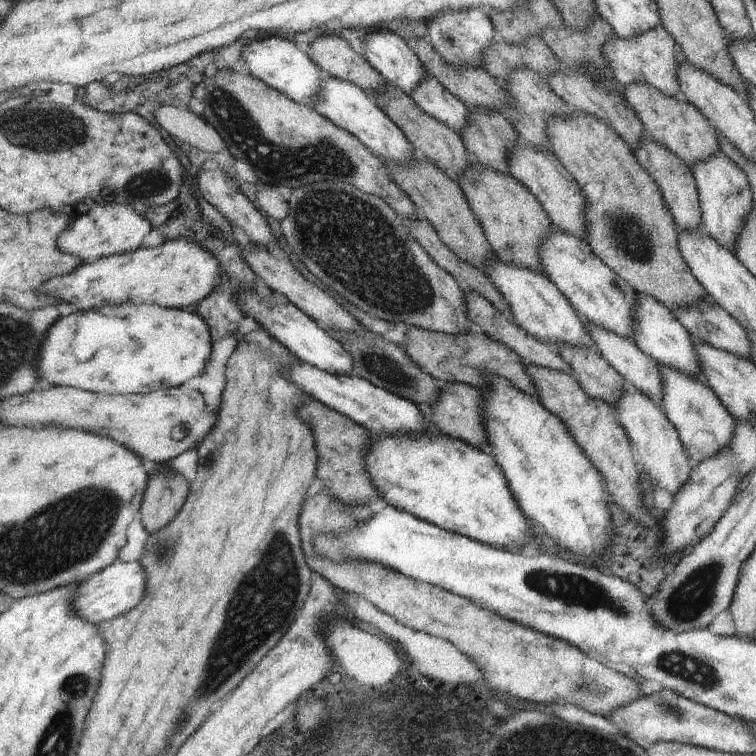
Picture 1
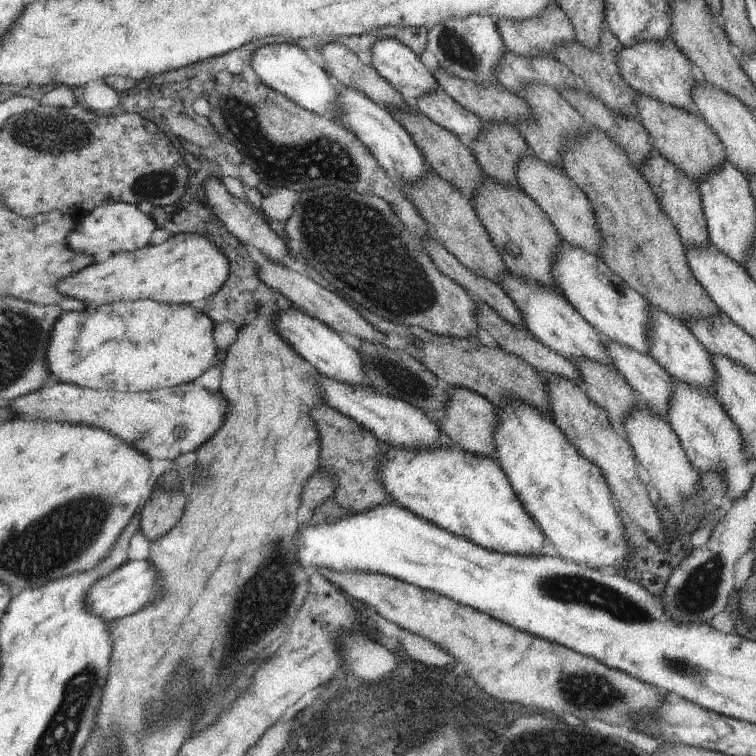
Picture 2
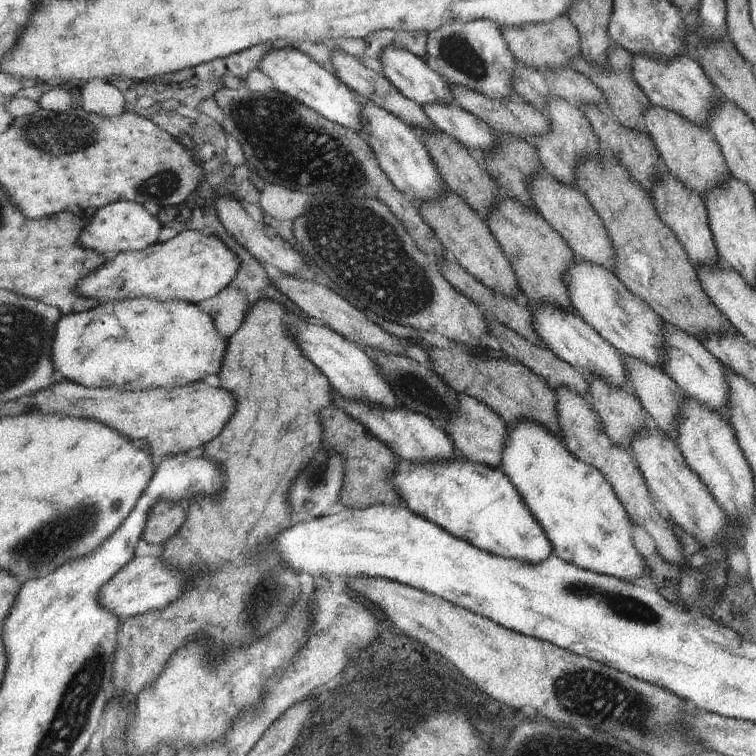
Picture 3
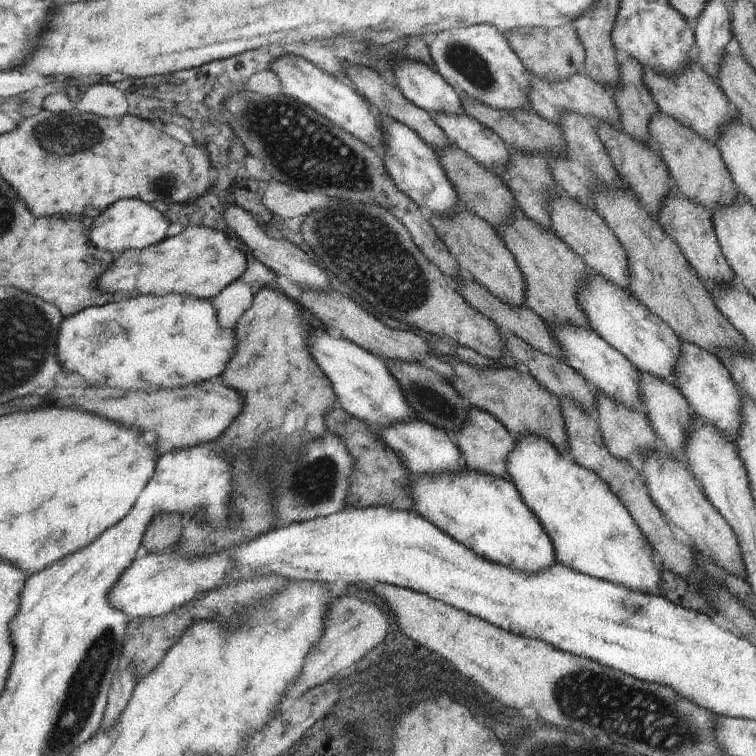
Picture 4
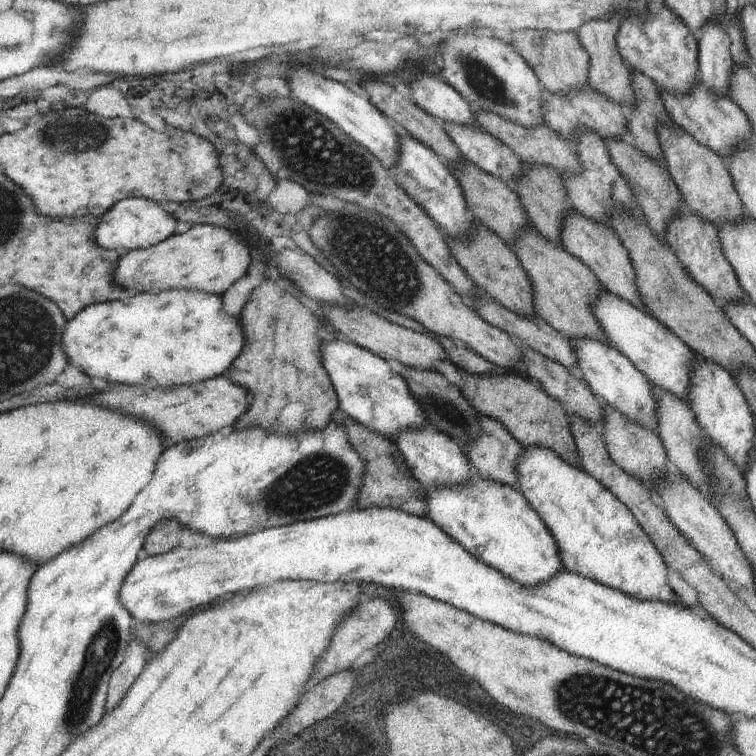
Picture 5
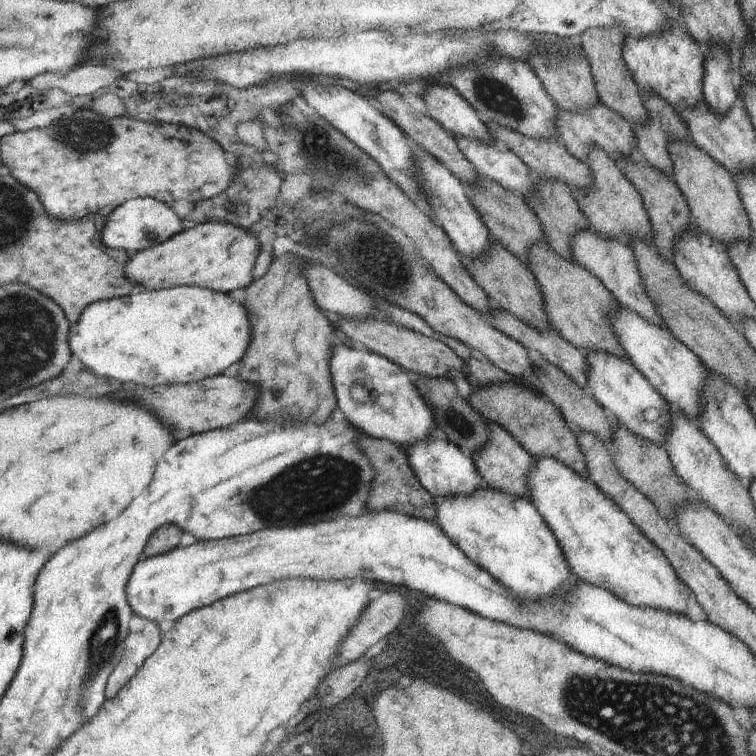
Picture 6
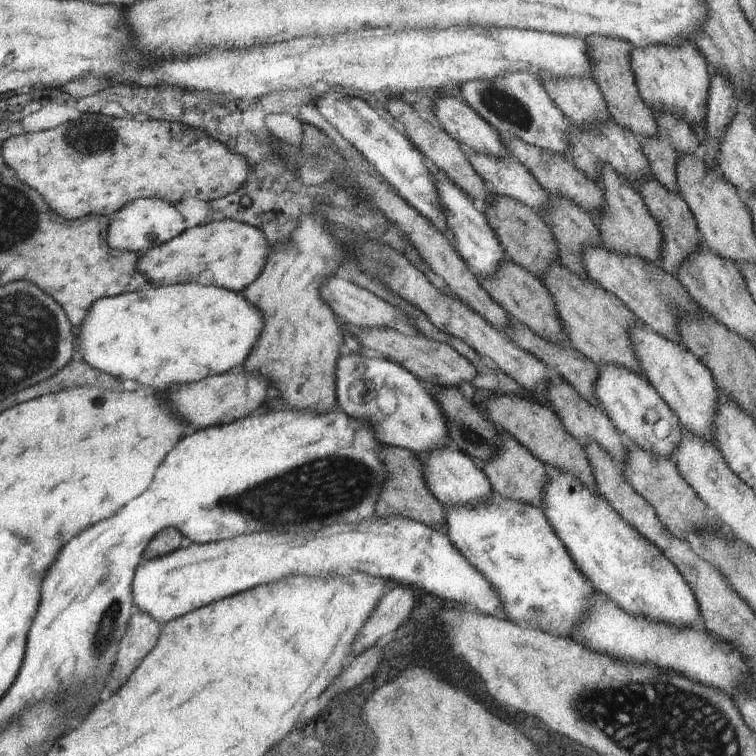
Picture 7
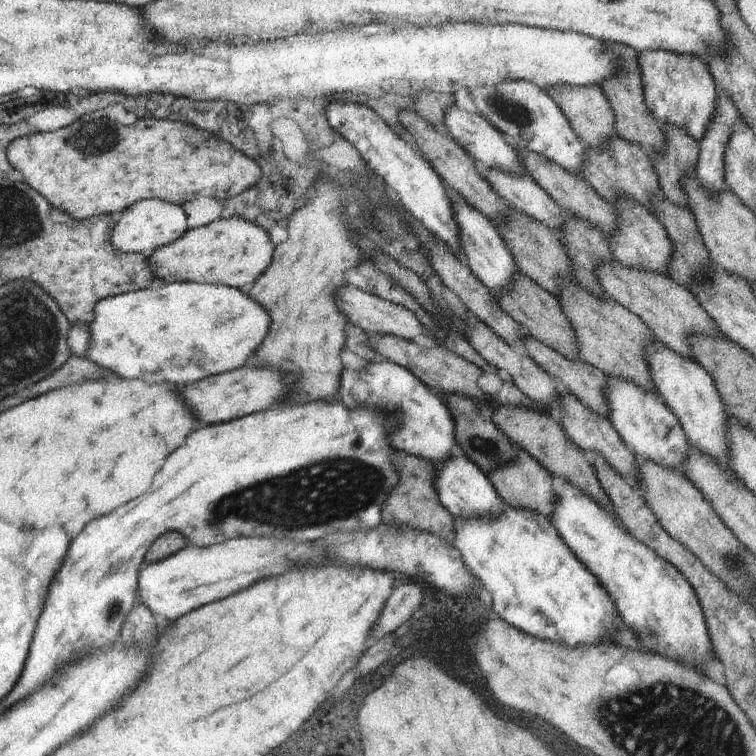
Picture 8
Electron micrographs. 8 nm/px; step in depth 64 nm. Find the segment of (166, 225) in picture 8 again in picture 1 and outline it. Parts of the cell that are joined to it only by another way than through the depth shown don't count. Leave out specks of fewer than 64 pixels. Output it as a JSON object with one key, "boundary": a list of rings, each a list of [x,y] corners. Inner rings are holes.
{"boundary":[[[104,204],[72,220],[72,228],[66,228],[57,246],[61,252],[79,257],[84,263],[94,263],[99,259],[119,253],[136,251],[143,247],[143,240],[153,230],[151,223],[124,204]]]}

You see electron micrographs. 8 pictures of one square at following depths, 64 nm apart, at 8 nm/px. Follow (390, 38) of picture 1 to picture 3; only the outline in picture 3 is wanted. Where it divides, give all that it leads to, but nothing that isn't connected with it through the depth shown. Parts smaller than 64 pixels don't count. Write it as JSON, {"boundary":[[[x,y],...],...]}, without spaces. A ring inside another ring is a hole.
{"boundary":[[[393,44],[388,45],[381,53],[380,62],[383,74],[408,100],[416,102],[421,107],[432,102],[451,104],[454,102],[447,80],[432,71],[423,59],[406,48]]]}

